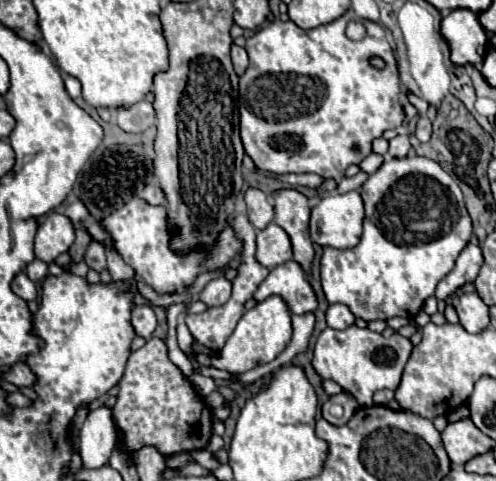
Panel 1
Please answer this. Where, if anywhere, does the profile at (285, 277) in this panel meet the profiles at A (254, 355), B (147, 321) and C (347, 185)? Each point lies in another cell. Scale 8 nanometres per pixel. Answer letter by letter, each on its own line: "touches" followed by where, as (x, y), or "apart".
A: touches (281, 298)
B: apart
C: apart

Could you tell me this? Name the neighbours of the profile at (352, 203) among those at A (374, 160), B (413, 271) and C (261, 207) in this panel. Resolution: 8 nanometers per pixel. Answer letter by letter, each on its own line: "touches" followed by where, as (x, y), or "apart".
A: apart
B: touches (362, 228)
C: apart

